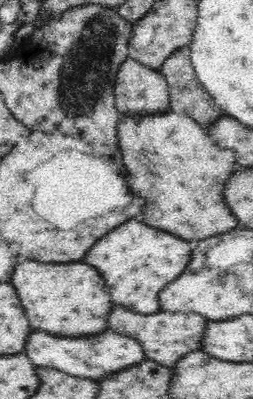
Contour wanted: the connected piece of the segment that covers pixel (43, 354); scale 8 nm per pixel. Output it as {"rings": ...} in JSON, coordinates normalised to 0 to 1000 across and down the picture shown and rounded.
{"rings":[[[126,832],[111,842],[99,890],[142,920],[221,922],[277,942],[395,952],[435,935],[466,932],[573,900],[569,877],[526,847],[462,832],[395,832],[372,842],[277,847],[277,842],[198,842],[182,832]]]}

